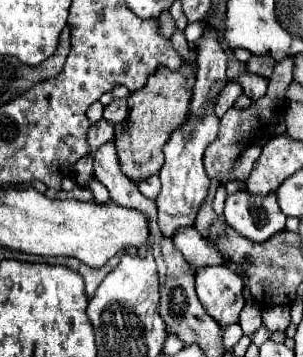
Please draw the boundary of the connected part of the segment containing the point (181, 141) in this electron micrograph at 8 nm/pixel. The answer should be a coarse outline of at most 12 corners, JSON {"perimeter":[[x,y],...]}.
{"perimeter":[[215,83],[201,117],[189,115],[163,147],[159,229],[191,227],[209,177],[217,137]]}

